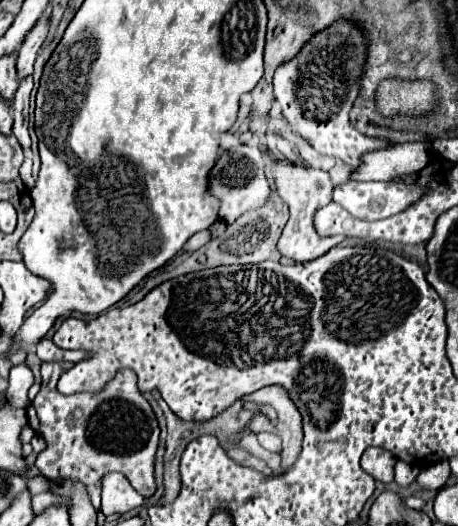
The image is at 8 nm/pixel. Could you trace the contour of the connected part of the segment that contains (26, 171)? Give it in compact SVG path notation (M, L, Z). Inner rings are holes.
M24 150L24 162L21 165L21 168L19 169L20 177L24 183L25 186L27 186L28 189L32 189L35 185L35 179L32 176L32 151Z

